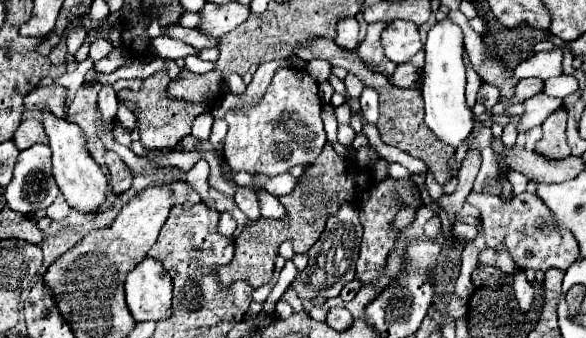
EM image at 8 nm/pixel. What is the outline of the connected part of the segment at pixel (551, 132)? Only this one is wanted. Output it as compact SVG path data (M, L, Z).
M556 109L548 119L542 123L544 137L536 145L536 151L550 157L550 159L564 159L570 155L570 147L566 141L566 121L568 113L562 109Z

